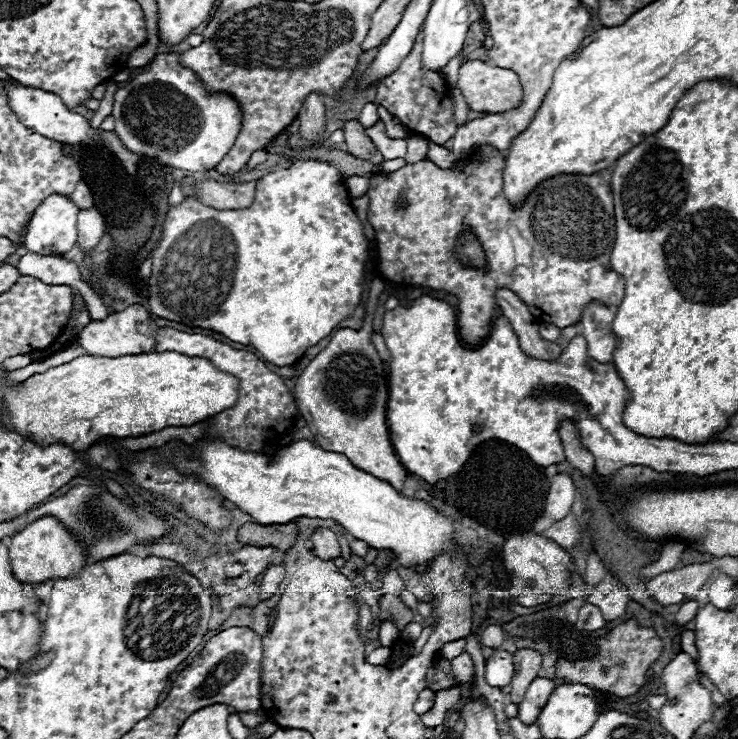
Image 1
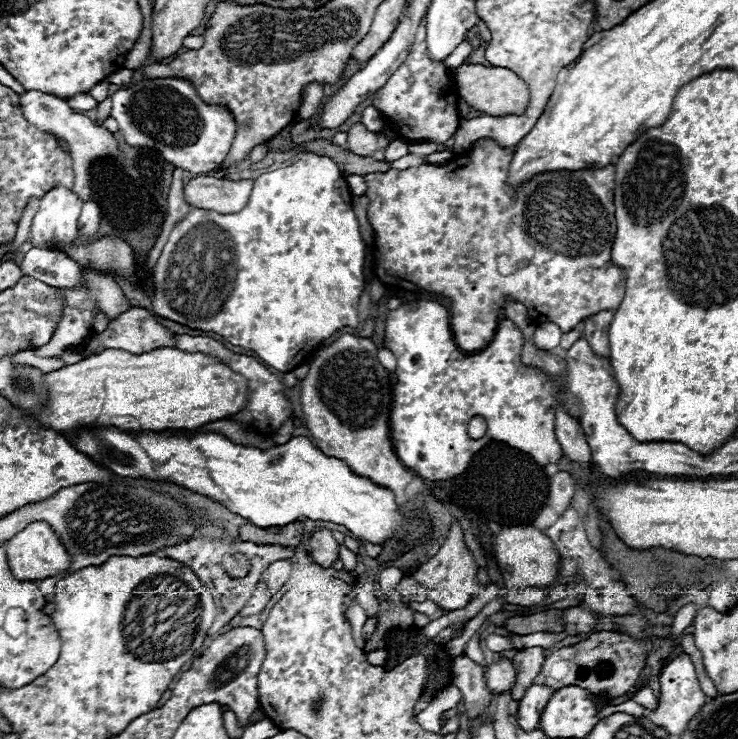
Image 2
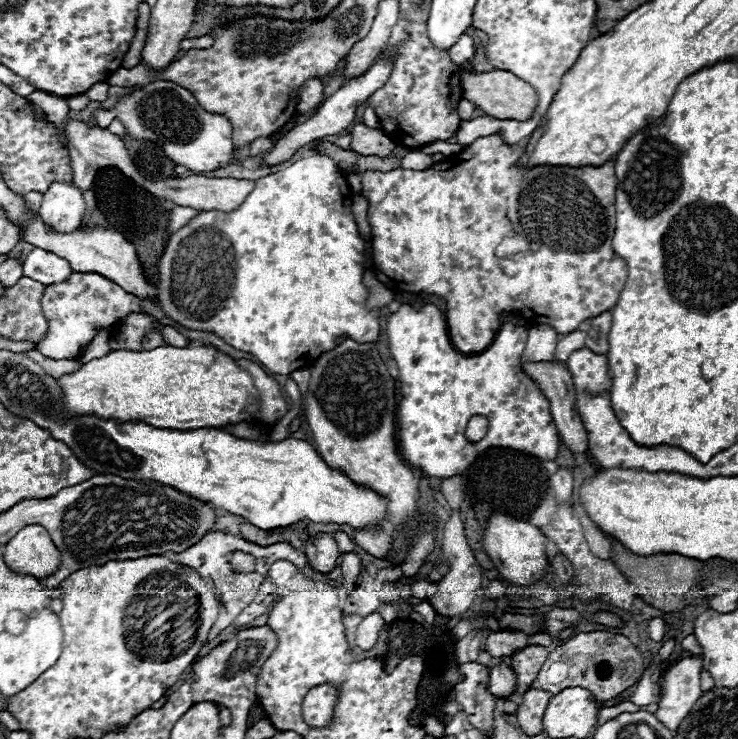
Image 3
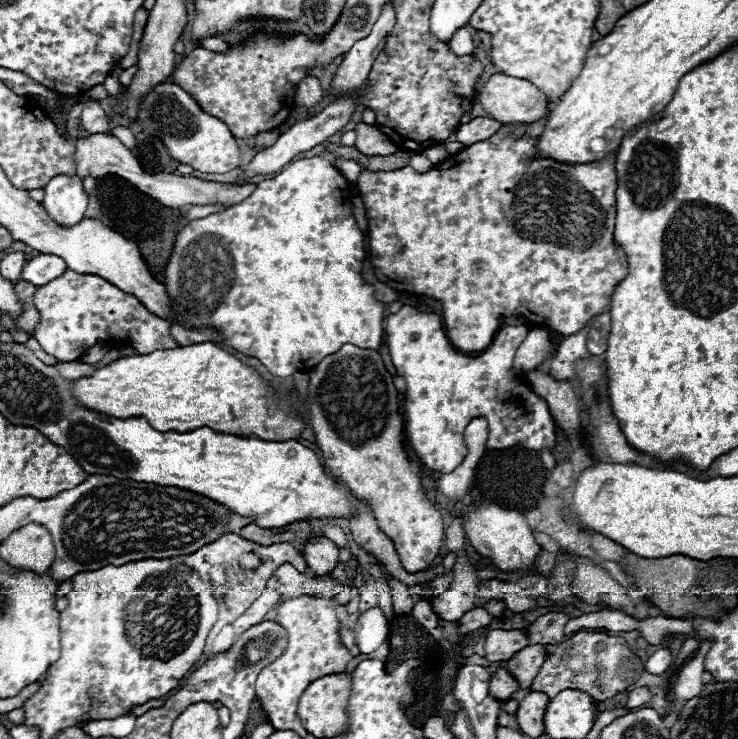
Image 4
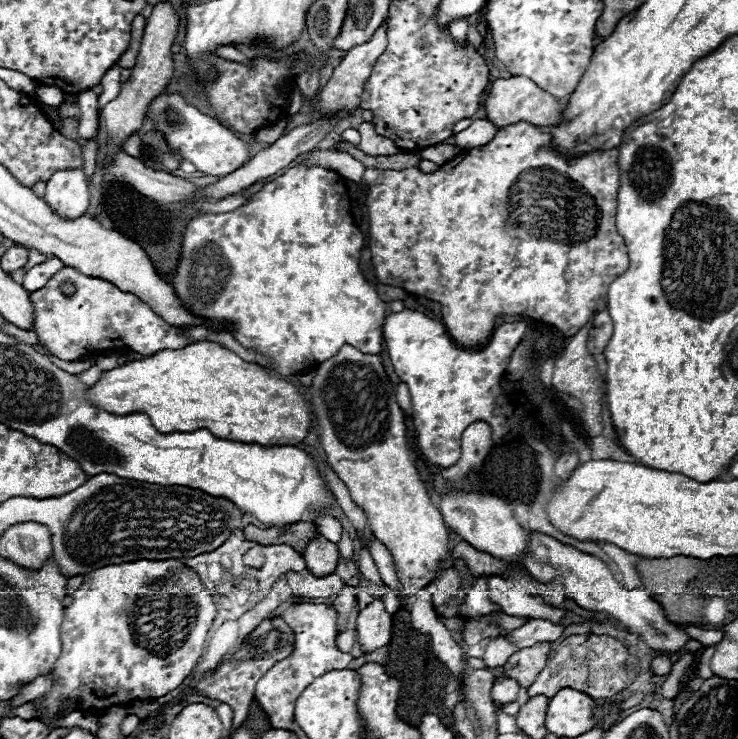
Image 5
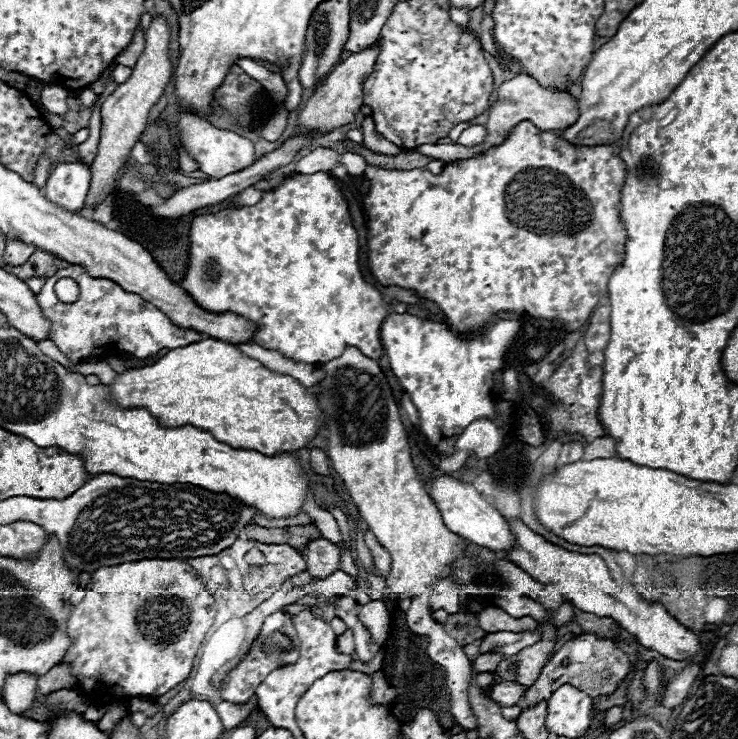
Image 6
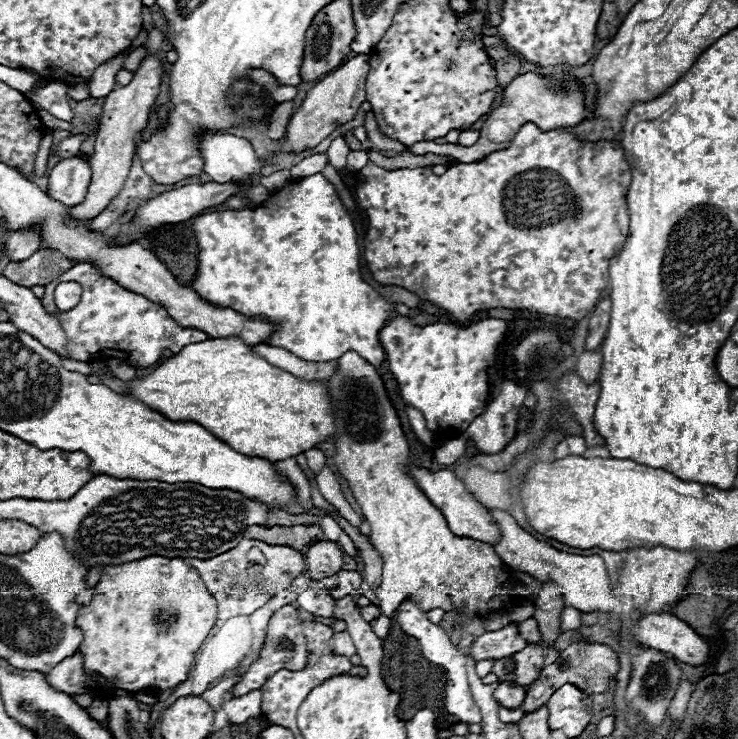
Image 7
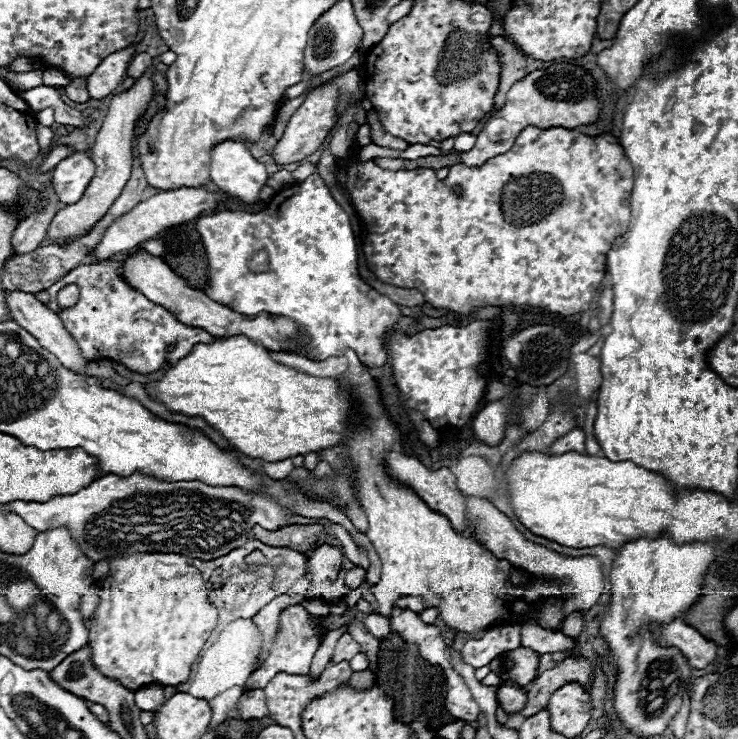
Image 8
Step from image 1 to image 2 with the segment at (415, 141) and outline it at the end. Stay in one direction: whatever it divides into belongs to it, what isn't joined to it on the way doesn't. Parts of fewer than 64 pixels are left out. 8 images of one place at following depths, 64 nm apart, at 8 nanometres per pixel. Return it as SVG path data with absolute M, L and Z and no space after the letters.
M410 142L408 144L408 152L416 154L416 156L428 156L428 154L432 154L436 150L446 150L446 148L434 144L434 142Z

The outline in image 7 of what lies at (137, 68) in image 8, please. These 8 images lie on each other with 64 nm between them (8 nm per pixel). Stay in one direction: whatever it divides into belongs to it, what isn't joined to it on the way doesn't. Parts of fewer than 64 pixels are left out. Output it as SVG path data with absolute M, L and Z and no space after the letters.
M144 46L134 48L130 54L126 54L126 58L124 58L124 68L130 70L130 72L134 72L134 70L138 68L138 64L142 62L144 56L146 56L146 48L144 48Z

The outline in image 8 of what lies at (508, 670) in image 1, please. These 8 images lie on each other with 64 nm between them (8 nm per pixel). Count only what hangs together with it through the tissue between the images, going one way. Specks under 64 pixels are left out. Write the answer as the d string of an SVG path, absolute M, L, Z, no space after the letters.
M506 684L500 686L496 690L496 698L498 698L498 704L502 706L502 710L508 714L520 712L526 706L526 692L524 692L524 688L518 688L518 686L506 686Z

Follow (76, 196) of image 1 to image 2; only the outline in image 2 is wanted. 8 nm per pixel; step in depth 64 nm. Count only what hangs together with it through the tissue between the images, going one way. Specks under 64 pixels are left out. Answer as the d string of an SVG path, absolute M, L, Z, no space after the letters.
M28 90L28 92L22 92L18 94L18 104L20 104L20 110L24 114L24 118L34 124L36 128L40 128L42 132L50 132L54 134L56 138L62 138L66 144L68 144L68 150L70 150L70 156L74 160L74 188L72 192L76 192L76 196L82 200L82 202L88 202L90 200L90 182L88 182L88 168L94 160L98 158L104 158L104 156L114 156L120 160L120 146L118 142L112 138L112 134L102 128L102 126L96 126L88 116L82 116L82 114L76 114L66 100L54 96L54 94L46 94L46 92L40 92L40 90Z

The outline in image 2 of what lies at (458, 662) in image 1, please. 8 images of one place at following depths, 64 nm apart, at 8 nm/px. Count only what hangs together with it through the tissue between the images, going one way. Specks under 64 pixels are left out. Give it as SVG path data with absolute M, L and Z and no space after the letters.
M456 656L452 662L452 684L460 688L468 718L488 718L490 690L482 668L468 656Z

